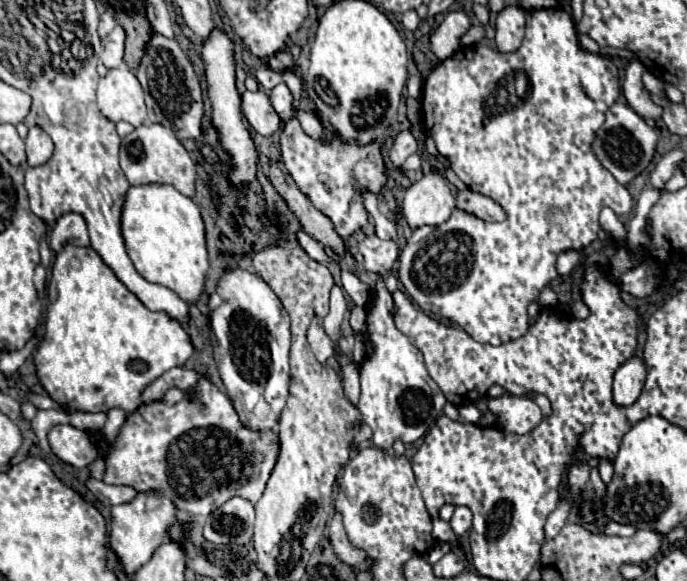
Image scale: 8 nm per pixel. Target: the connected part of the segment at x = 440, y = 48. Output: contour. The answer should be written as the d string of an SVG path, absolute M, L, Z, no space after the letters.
M465 10L449 12L445 20L431 34L431 48L439 60L449 58L455 50L461 48L461 38L471 28L471 18Z

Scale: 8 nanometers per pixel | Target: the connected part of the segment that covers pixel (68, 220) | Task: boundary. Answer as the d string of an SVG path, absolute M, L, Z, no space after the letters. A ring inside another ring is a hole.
M63 214L49 232L49 246L59 252L63 246L89 246L87 226L79 214Z

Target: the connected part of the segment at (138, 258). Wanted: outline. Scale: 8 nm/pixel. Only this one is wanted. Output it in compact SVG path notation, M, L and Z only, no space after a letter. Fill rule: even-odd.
M143 184L143 186L131 186L125 194L123 210L121 210L121 234L125 240L127 254L135 266L135 270L149 282L163 284L171 290L175 290L183 300L187 302L197 302L203 284L205 284L205 274L209 270L207 262L207 248L205 248L205 228L201 220L199 206L179 194L173 186L169 184Z

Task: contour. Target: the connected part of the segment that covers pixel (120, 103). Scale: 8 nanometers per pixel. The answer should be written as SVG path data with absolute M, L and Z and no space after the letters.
M127 66L113 68L101 78L97 106L111 122L125 120L133 126L141 126L147 120L143 88Z

